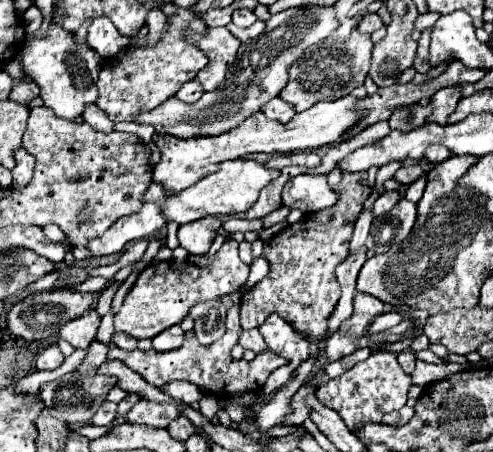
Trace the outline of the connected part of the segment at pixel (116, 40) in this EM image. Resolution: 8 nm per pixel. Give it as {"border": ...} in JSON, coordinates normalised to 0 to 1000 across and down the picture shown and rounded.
{"border":[[[213,35],[193,40],[181,58],[181,80],[176,80],[176,97],[197,111],[197,119],[205,119],[209,128],[233,124],[237,115],[245,115],[249,106],[262,102],[266,88],[254,88],[254,80],[241,75],[241,66],[229,58],[229,49]]]}

